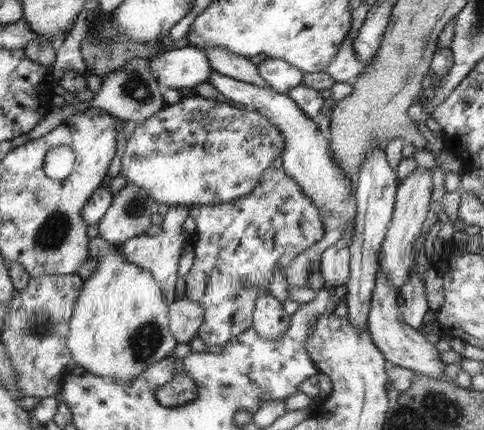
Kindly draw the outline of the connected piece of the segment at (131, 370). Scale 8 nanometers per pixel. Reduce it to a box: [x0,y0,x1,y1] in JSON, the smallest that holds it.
[67,244,177,381]

